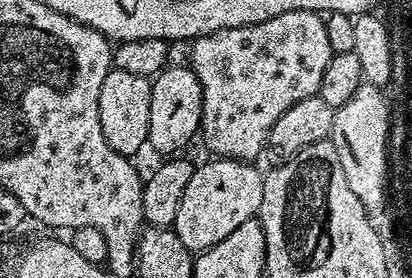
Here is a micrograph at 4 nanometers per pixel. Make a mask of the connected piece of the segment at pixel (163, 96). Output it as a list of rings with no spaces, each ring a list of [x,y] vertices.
[[[174,63],[168,64],[163,70],[154,77],[150,78],[151,94],[149,95],[149,135],[147,136],[147,145],[150,148],[155,148],[157,152],[163,153],[159,155],[179,155],[184,152],[183,148],[190,143],[191,140],[196,140],[199,132],[199,120],[201,119],[201,103],[203,102],[203,96],[201,95],[201,87],[197,83],[197,75],[186,64],[174,65]]]

